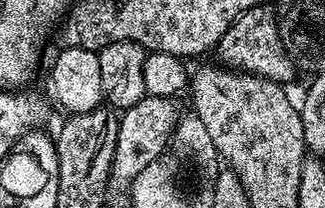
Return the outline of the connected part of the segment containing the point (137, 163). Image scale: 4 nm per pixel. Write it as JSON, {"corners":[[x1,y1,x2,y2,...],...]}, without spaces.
{"corners":[[144,96,137,104,128,110,122,111,119,121,119,131,115,141,115,159,111,165,109,181,114,186,129,190,131,181,151,161,158,159,163,149,172,141,172,134,179,122,180,108,175,107,174,97,162,98,161,96]]}

